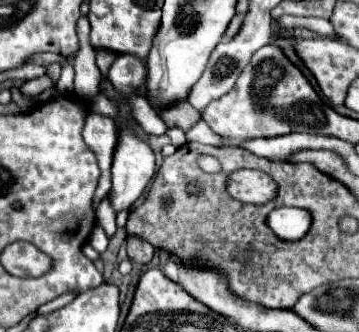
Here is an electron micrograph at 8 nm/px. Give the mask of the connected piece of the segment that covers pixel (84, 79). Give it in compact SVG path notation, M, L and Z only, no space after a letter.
M80 17L76 23L76 33L80 39L80 51L78 51L76 61L74 61L74 69L76 69L74 91L84 99L94 97L100 91L100 81L102 81L100 69L94 63L96 57L94 57L94 47L90 45L90 39L88 39L88 31L90 31L88 19Z

